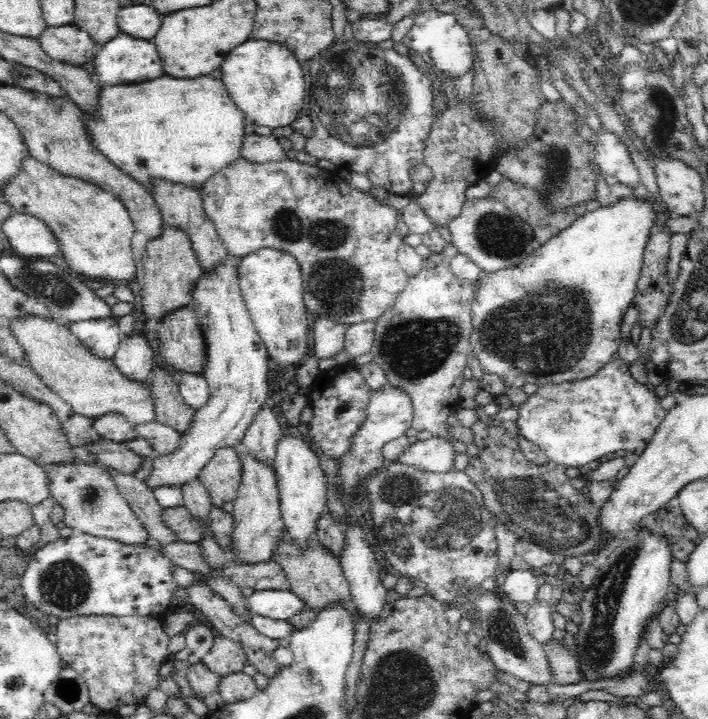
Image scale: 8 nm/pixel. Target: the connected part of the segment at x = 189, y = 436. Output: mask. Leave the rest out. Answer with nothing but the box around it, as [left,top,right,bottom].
[144,255,271,489]

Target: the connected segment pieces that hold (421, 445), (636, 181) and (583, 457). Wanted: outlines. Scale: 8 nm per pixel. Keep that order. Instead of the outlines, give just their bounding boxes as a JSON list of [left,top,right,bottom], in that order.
[[400,436,455,473],[593,126,641,190],[515,359,667,468]]

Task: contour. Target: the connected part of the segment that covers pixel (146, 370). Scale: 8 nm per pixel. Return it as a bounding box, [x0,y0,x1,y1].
[112,334,157,383]

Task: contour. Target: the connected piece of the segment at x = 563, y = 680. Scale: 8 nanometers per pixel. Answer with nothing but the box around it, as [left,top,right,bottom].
[543,639,583,685]

